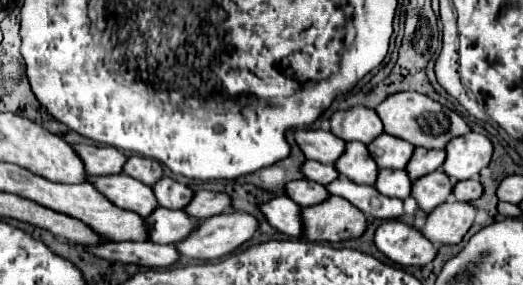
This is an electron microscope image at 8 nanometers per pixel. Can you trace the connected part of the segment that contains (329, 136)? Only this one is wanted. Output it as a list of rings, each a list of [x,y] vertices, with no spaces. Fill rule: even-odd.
[[[299,129],[295,133],[295,141],[299,143],[307,159],[313,159],[319,163],[333,165],[339,159],[341,151],[345,151],[345,141],[337,139],[331,131],[323,131],[323,129],[317,129],[317,131]]]

